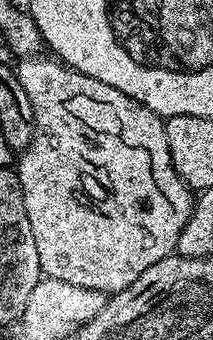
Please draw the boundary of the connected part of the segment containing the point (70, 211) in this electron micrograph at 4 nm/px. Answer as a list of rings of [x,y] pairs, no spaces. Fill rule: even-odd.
[[[45,55],[27,56],[19,59],[16,71],[20,78],[20,86],[24,86],[24,94],[28,94],[28,102],[32,102],[32,114],[34,115],[34,137],[32,142],[16,160],[18,181],[24,194],[24,210],[28,210],[28,222],[32,222],[32,238],[36,238],[36,254],[40,254],[40,266],[46,276],[60,278],[60,282],[72,282],[72,286],[84,286],[88,290],[100,290],[107,294],[123,292],[148,266],[156,266],[165,256],[175,255],[178,239],[185,224],[189,220],[190,213],[194,209],[195,197],[192,189],[178,177],[172,162],[172,154],[168,150],[168,138],[166,137],[166,125],[163,117],[156,115],[152,110],[145,108],[140,102],[128,98],[116,86],[108,86],[96,78],[88,78],[84,74],[66,67],[57,59],[45,60]],[[106,156],[114,164],[122,160],[126,168],[130,168],[130,176],[105,176],[102,171],[106,168]]]

